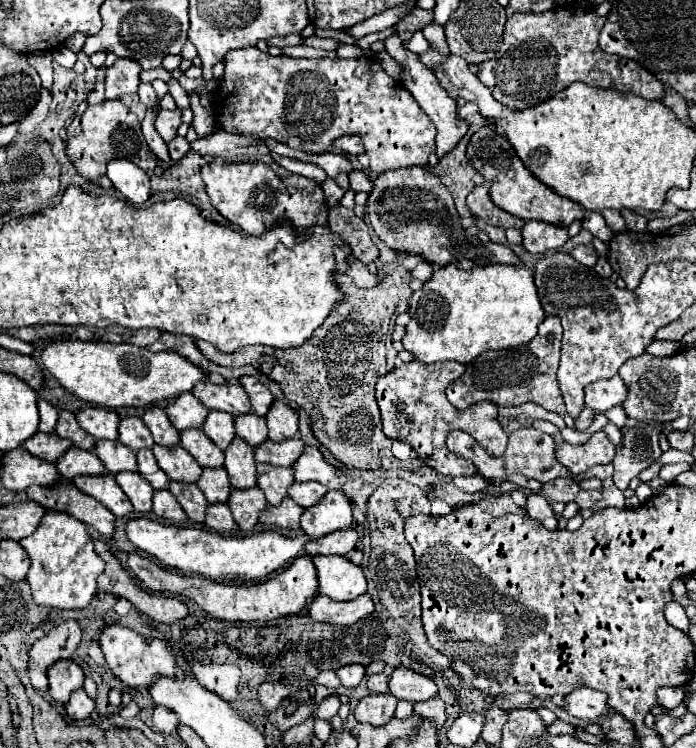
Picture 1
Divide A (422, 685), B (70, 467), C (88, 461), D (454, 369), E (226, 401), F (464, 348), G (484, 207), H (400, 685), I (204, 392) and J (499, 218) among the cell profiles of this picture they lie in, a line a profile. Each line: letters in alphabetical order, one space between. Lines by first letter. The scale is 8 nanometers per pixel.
A H
B C
D
E I
F
G J

